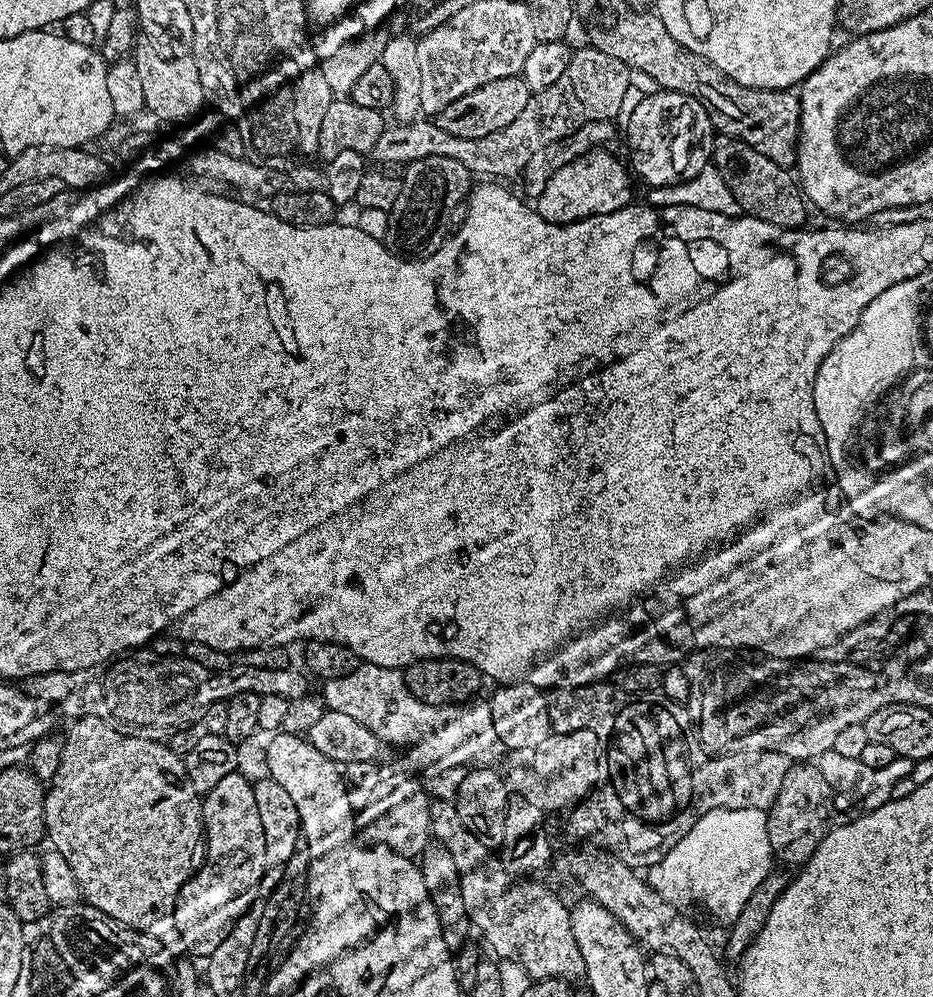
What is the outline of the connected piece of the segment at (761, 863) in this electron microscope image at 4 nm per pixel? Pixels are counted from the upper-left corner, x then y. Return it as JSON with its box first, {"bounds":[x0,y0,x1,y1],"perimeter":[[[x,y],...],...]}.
{"bounds":[646,808,773,922],"perimeter":[[[719,808],[702,814],[682,842],[678,842],[662,862],[647,869],[646,879],[650,887],[667,900],[697,900],[708,908],[714,919],[732,922],[742,914],[742,906],[773,867],[767,811]]]}

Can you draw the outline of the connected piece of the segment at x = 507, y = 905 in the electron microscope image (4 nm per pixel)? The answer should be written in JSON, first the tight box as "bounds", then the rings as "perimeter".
{"bounds":[430,799,582,981],"perimeter":[[[451,799],[432,800],[430,826],[435,843],[450,850],[450,858],[458,865],[462,886],[462,902],[473,929],[484,935],[483,943],[492,948],[499,961],[517,962],[533,981],[556,979],[556,960],[582,960],[574,938],[571,909],[550,889],[534,878],[515,880],[504,867],[499,855],[482,842],[458,818]]]}

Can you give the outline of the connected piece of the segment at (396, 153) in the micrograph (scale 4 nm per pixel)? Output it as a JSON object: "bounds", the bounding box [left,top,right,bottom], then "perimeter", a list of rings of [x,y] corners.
{"bounds":[370,46,633,178],"perimeter":[[[591,46],[576,48],[571,53],[562,78],[540,92],[533,92],[530,102],[526,102],[526,110],[522,110],[522,114],[518,114],[510,126],[494,134],[486,134],[486,138],[457,138],[442,130],[442,126],[438,126],[432,118],[396,122],[393,128],[392,125],[385,127],[378,142],[374,142],[370,156],[377,164],[401,166],[413,164],[422,158],[454,158],[454,162],[462,162],[462,166],[480,178],[516,178],[538,150],[560,142],[580,126],[585,126],[586,122],[611,120],[618,117],[620,111],[623,113],[624,99],[628,96],[632,79],[633,73],[618,62],[618,58],[610,58],[610,54],[602,54],[602,50]]]}

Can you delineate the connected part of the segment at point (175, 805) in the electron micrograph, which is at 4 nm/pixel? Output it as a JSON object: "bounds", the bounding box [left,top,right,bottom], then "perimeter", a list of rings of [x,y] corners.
{"bounds":[46,716,204,937],"perimeter":[[[81,716],[69,724],[68,736],[63,737],[62,763],[46,788],[47,839],[70,862],[87,903],[127,928],[163,937],[164,932],[173,931],[172,919],[182,886],[204,859],[201,797],[190,786],[181,753],[167,743],[127,736],[93,716]]]}

